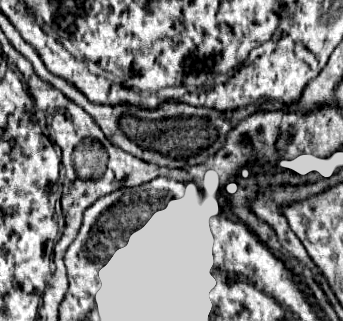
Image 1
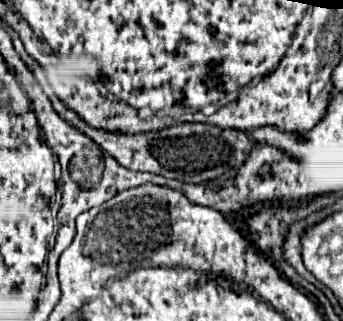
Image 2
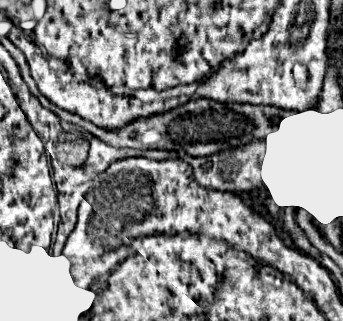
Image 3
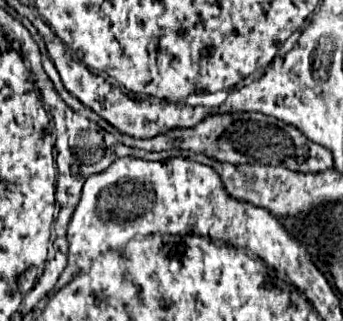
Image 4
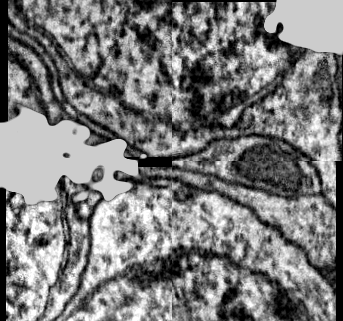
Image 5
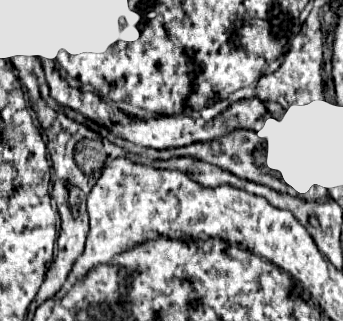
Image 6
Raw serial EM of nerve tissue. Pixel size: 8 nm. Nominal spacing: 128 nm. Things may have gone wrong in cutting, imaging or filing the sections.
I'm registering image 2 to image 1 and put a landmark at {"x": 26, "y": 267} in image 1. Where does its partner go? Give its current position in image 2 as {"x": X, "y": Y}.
{"x": 20, "y": 273}

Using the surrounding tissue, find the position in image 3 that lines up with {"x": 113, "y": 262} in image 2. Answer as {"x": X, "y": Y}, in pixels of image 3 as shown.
{"x": 117, "y": 254}

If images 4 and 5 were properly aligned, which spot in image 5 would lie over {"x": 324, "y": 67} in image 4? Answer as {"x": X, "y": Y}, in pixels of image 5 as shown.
{"x": 324, "y": 85}

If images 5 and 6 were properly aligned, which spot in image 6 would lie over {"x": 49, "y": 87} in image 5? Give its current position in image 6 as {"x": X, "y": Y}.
{"x": 36, "y": 83}

